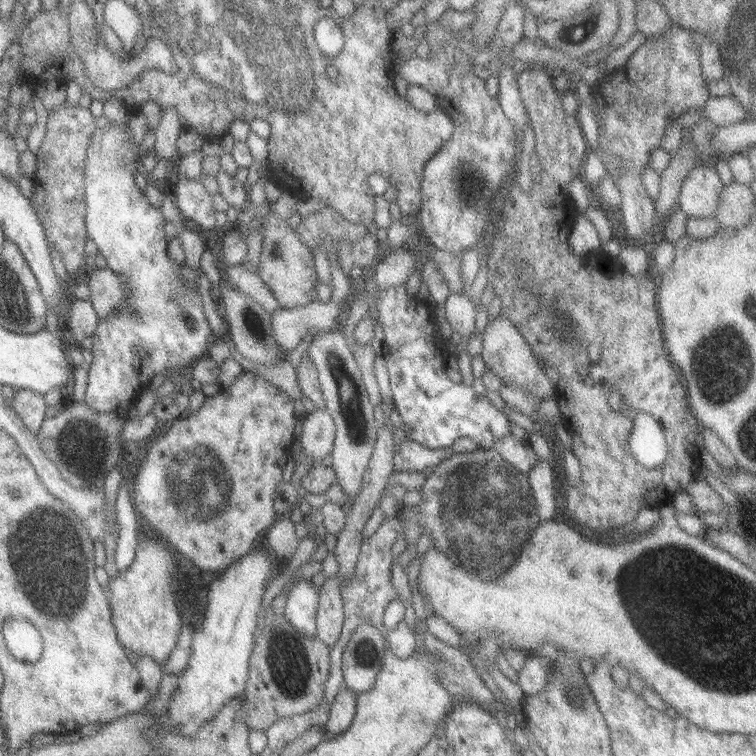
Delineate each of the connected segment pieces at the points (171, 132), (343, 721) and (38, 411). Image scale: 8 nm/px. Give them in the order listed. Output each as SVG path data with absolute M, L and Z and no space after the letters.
M163 108L162 113L153 129L153 150L152 156L158 160L168 160L172 155L177 154L176 142L182 129L176 112L172 108Z
M343 687L338 690L323 726L325 739L335 739L351 724L355 708L355 694Z
M16 390L8 406L24 427L35 436L47 410L43 396L29 393L27 390Z

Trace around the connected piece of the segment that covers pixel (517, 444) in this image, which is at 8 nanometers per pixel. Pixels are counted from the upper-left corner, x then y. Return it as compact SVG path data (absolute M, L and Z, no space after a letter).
M511 433L498 438L491 448L515 470L527 474L538 463L538 457L526 442L517 440Z

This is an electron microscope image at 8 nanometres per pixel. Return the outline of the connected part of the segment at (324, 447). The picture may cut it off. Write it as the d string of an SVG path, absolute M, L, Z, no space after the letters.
M321 407L321 409L314 409L301 419L302 427L299 434L301 450L306 458L321 462L322 458L330 454L334 443L331 415Z

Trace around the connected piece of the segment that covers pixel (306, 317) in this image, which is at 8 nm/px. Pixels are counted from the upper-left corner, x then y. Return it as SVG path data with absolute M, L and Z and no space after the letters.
M331 298L325 303L315 300L305 306L277 310L270 315L275 343L281 351L291 351L306 334L316 335L337 329L339 315L343 312L347 311L341 311Z

